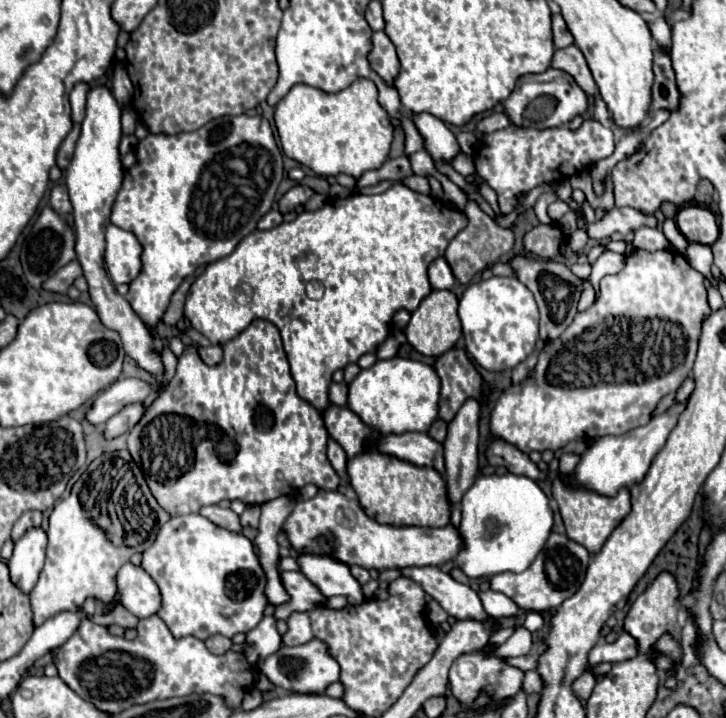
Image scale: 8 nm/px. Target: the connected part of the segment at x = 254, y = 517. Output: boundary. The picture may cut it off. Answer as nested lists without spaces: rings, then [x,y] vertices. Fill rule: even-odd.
[[[248,506],[244,510],[244,514],[240,516],[240,522],[242,522],[242,526],[256,528],[258,526],[258,518],[260,518],[260,508],[258,506]]]

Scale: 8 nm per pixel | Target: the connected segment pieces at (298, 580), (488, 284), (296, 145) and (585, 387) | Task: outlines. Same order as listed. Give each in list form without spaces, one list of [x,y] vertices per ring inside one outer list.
[[[280,572],[280,578],[282,578],[282,584],[286,588],[286,592],[292,592],[292,600],[290,604],[286,606],[280,606],[274,614],[276,620],[286,620],[290,616],[290,612],[298,610],[298,612],[304,612],[304,610],[314,610],[318,606],[322,606],[326,602],[326,598],[318,592],[318,588],[300,572]]]
[[[492,276],[488,280],[480,280],[480,282],[470,284],[466,288],[466,292],[462,294],[458,316],[462,320],[462,332],[464,332],[464,340],[466,340],[466,350],[470,352],[470,356],[482,368],[492,370],[492,372],[508,370],[508,368],[514,368],[516,364],[524,362],[532,354],[534,344],[538,340],[538,306],[536,306],[536,300],[534,300],[532,292],[518,278]]]
[[[366,78],[356,80],[338,94],[324,94],[298,84],[278,102],[274,120],[284,154],[312,168],[318,176],[348,174],[360,178],[362,172],[378,170],[390,154],[394,126],[388,112],[380,108],[374,82]]]
[[[634,250],[632,254],[628,254],[626,264],[618,274],[604,276],[600,280],[600,298],[598,298],[598,302],[594,306],[590,306],[588,310],[578,312],[574,322],[556,340],[550,340],[544,346],[544,350],[540,352],[540,382],[534,376],[530,376],[522,384],[512,386],[512,388],[502,392],[502,396],[496,400],[496,404],[490,412],[490,434],[494,438],[500,438],[500,440],[504,440],[504,442],[508,442],[508,444],[512,444],[512,446],[516,446],[516,448],[520,448],[522,452],[528,454],[532,450],[558,452],[560,448],[564,448],[572,440],[600,438],[600,436],[610,436],[610,434],[618,436],[618,434],[630,432],[632,428],[648,424],[648,420],[652,418],[652,412],[656,410],[658,402],[668,392],[676,392],[680,388],[680,384],[688,378],[688,374],[692,370],[692,364],[694,364],[694,358],[696,358],[696,348],[698,348],[698,338],[700,338],[700,324],[708,314],[710,314],[710,306],[708,306],[708,300],[706,300],[704,276],[698,270],[694,270],[684,256],[680,256],[676,252],[668,252],[668,250],[658,250],[658,252]]]

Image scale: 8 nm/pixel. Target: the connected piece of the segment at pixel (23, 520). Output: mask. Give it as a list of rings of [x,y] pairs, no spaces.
[[[28,510],[28,512],[24,512],[22,516],[20,516],[20,520],[14,524],[14,528],[12,528],[12,540],[16,542],[28,528],[32,528],[32,526],[40,526],[40,522],[42,522],[42,512],[40,510]]]

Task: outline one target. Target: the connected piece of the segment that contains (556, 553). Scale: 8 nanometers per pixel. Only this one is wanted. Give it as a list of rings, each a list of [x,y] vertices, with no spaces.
[[[550,534],[544,550],[536,556],[536,560],[520,574],[504,572],[490,578],[490,588],[496,592],[506,594],[512,598],[518,608],[522,610],[534,610],[534,612],[546,612],[552,608],[558,608],[566,598],[570,598],[582,584],[586,576],[586,568],[590,562],[590,552],[570,540],[566,534]]]

